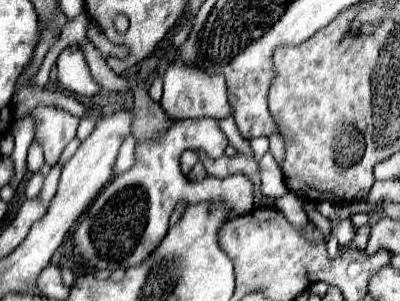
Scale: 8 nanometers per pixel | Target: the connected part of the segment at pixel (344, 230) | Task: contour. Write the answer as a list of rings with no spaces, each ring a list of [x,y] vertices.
[[[335,219],[335,221],[331,221],[331,235],[335,235],[337,237],[337,241],[339,241],[339,245],[347,245],[353,237],[355,237],[355,227],[353,227],[353,223],[349,221],[349,219]]]

